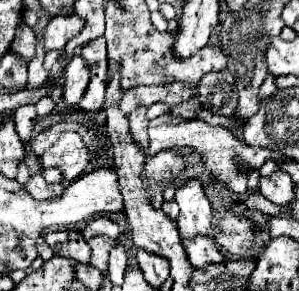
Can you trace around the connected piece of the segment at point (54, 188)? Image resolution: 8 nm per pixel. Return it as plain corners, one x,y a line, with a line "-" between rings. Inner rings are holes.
33,176
29,182
23,186
33,198
37,200
49,200
49,198
59,198
65,192
65,184
47,184
43,176

